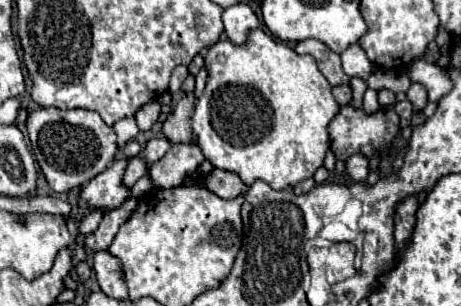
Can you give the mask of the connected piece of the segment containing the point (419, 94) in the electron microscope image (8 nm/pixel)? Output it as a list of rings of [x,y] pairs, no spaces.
[[[411,84],[407,92],[407,100],[413,104],[413,112],[421,112],[427,106],[427,90],[423,84]]]

